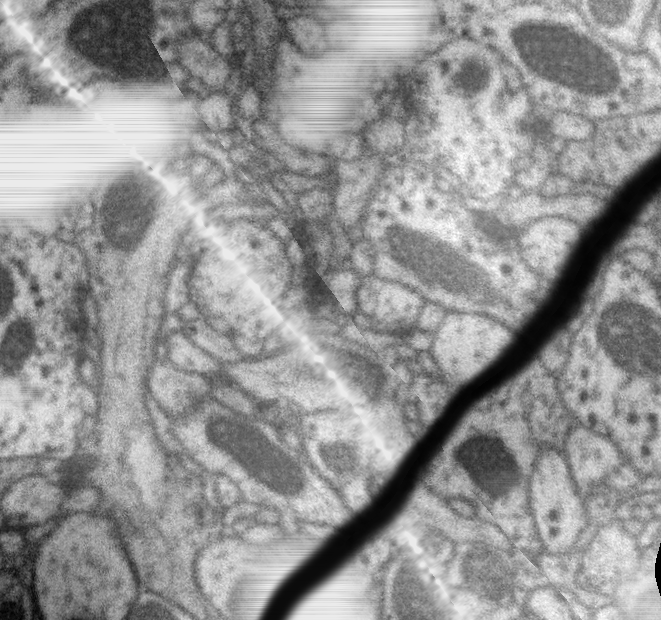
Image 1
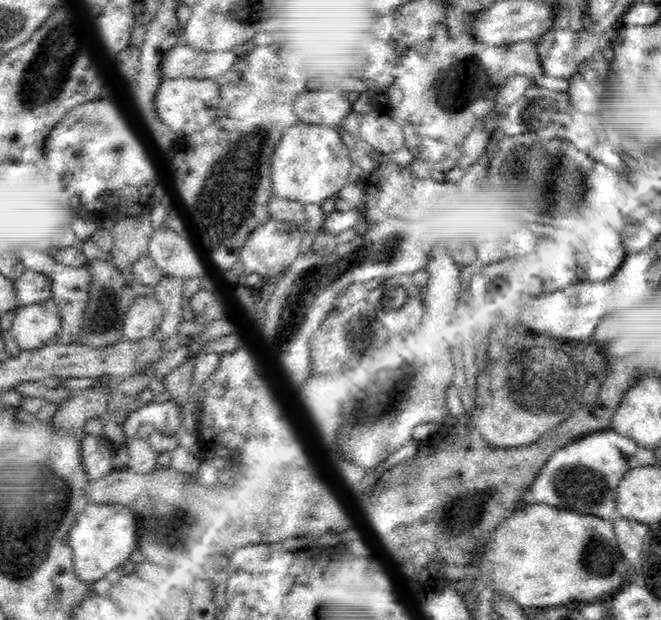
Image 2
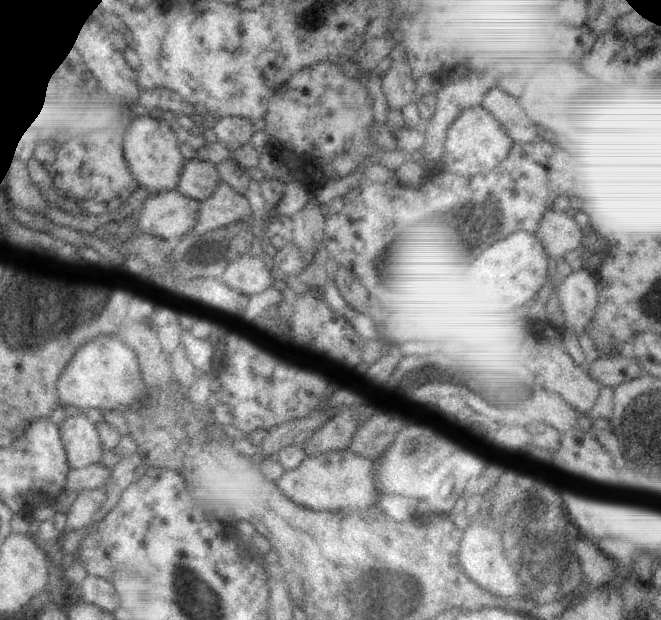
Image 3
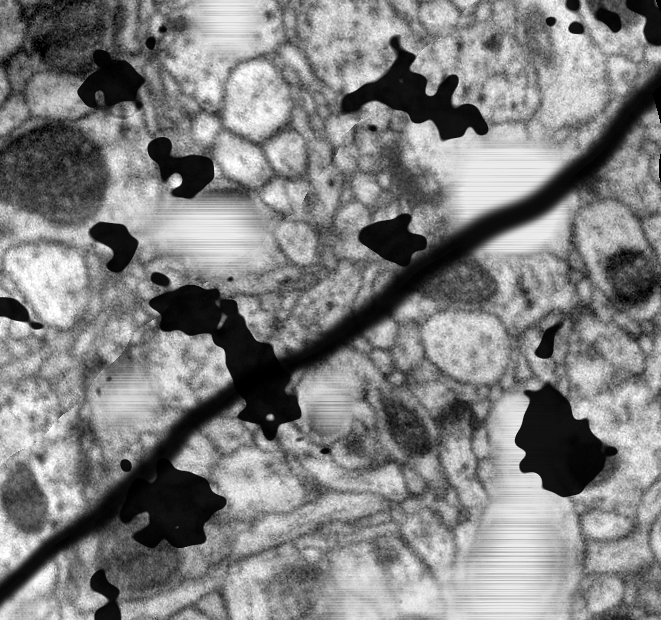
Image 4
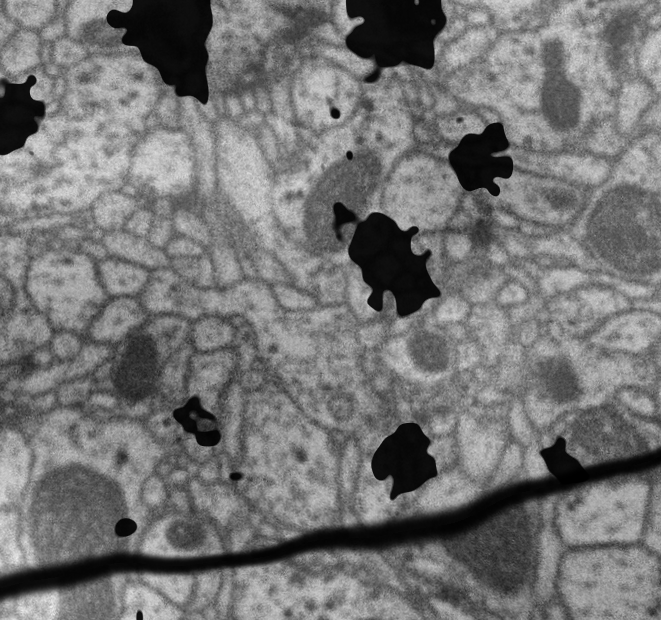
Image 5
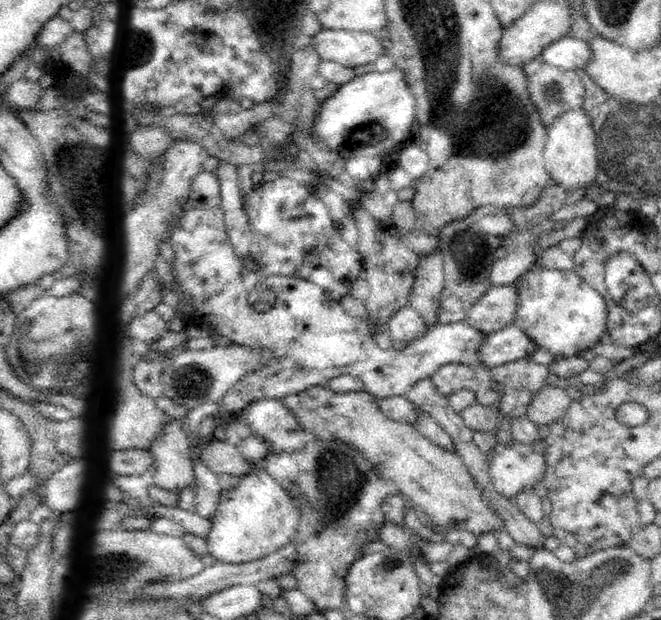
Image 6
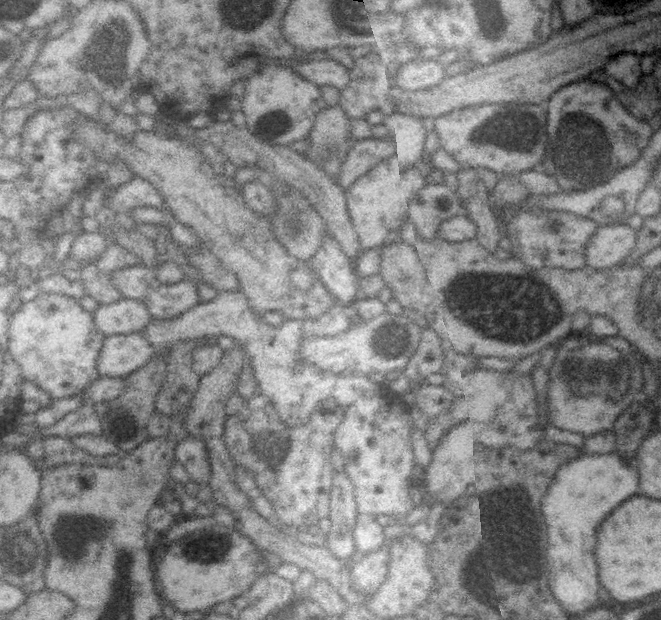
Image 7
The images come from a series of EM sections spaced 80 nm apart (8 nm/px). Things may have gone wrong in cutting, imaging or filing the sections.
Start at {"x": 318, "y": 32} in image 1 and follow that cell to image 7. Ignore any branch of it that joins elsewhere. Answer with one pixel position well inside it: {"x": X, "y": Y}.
{"x": 122, "y": 355}

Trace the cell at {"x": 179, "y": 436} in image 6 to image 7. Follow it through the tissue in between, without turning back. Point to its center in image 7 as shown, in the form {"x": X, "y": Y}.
{"x": 435, "y": 203}

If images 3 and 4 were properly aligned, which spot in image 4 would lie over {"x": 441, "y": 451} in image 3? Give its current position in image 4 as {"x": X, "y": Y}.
{"x": 262, "y": 477}

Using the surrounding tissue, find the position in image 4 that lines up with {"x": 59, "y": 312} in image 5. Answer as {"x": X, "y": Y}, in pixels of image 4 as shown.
{"x": 231, "y": 107}

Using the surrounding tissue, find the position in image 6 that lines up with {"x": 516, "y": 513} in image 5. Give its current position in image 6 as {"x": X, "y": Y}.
{"x": 96, "y": 226}

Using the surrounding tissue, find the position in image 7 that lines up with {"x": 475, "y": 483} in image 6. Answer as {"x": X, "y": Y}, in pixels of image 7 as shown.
{"x": 168, "y": 194}

